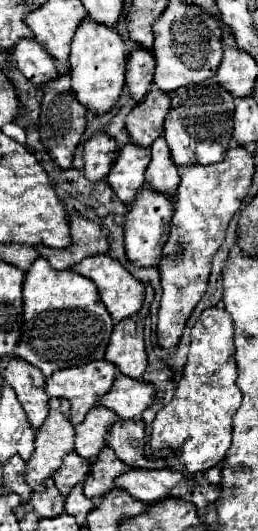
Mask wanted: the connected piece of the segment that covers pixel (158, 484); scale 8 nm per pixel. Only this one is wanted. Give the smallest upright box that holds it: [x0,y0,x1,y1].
[117,468,193,504]

